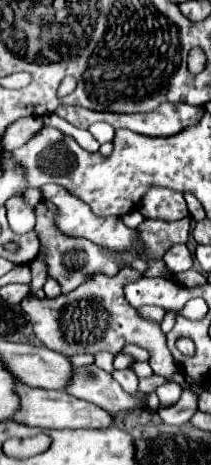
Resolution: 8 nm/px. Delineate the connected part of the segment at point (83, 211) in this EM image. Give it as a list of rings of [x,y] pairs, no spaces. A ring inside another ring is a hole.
[[[44,185],[42,193],[44,193],[44,199],[52,201],[56,205],[56,209],[58,209],[60,221],[56,221],[56,227],[62,229],[60,233],[64,233],[68,237],[84,237],[84,239],[94,241],[96,245],[116,249],[120,253],[130,249],[130,245],[132,245],[132,241],[136,237],[136,231],[126,227],[120,217],[96,217],[92,213],[92,209],[84,201],[80,201],[78,197],[72,197],[72,193],[68,193],[68,189],[58,187],[58,185]]]

